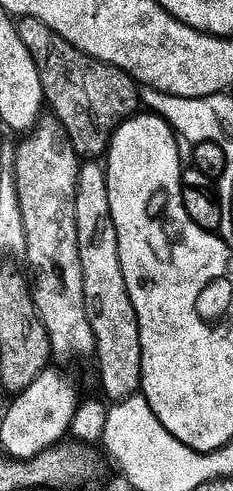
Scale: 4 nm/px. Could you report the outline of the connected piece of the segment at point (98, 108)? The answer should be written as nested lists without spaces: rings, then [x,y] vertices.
[[[37,18],[19,19],[18,25],[22,44],[26,44],[30,56],[34,56],[47,109],[63,126],[68,143],[81,159],[103,159],[116,129],[141,109],[142,90],[136,79],[117,66],[83,54]]]

